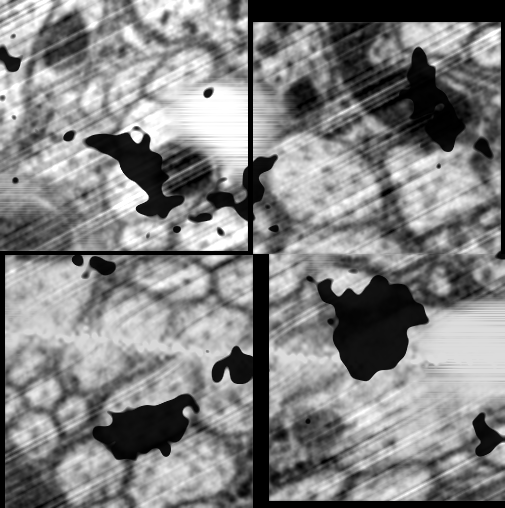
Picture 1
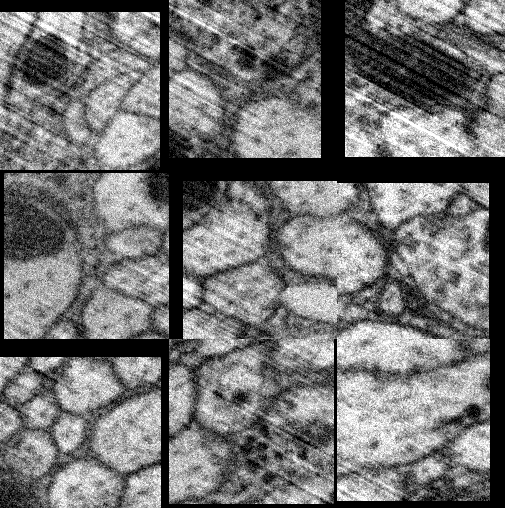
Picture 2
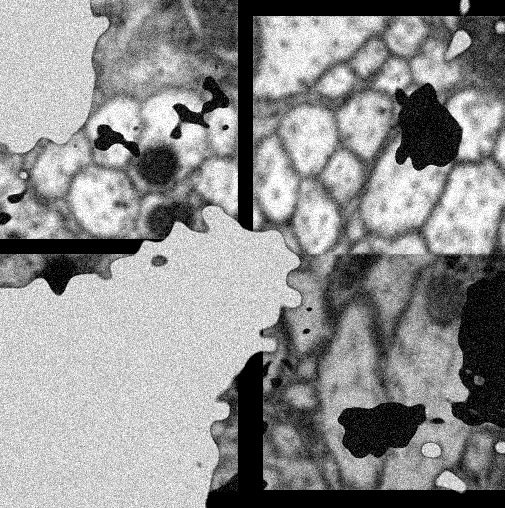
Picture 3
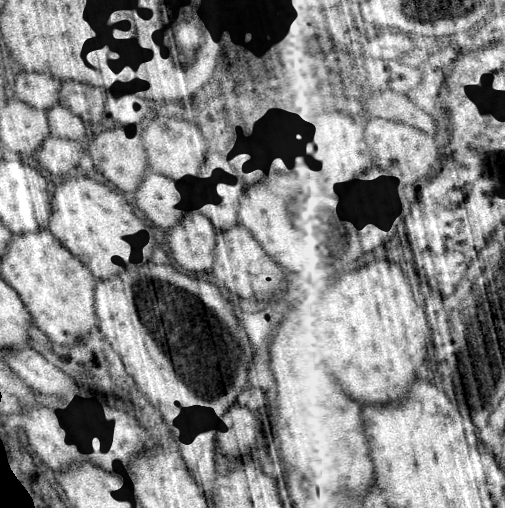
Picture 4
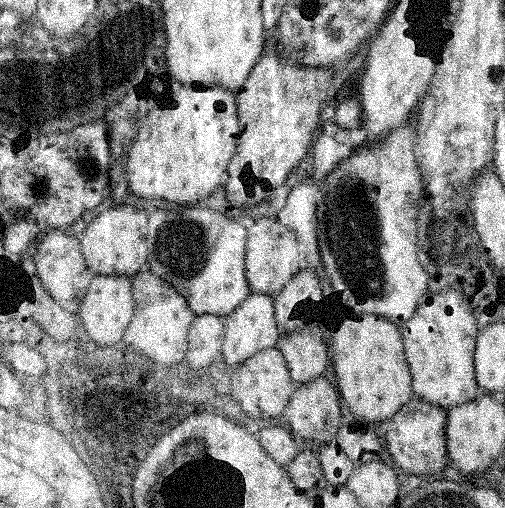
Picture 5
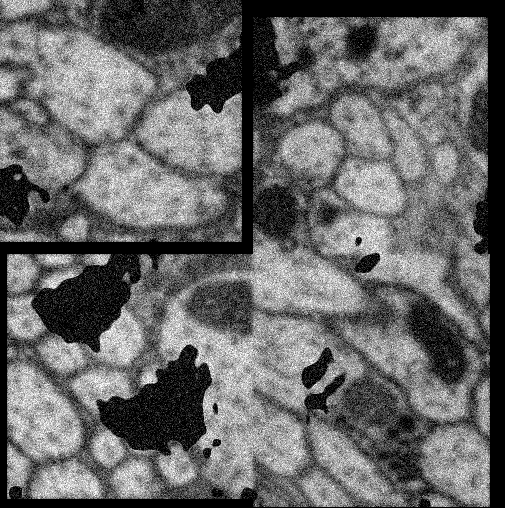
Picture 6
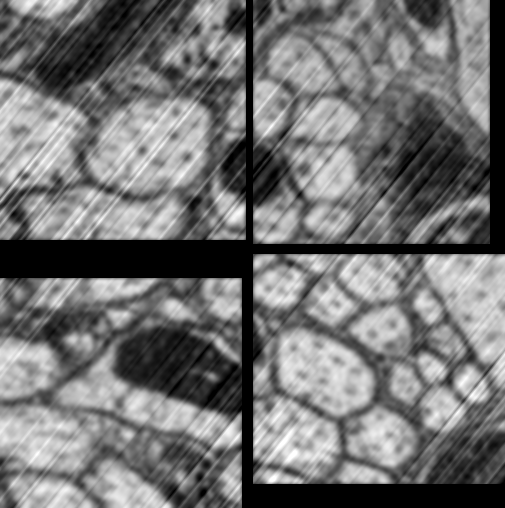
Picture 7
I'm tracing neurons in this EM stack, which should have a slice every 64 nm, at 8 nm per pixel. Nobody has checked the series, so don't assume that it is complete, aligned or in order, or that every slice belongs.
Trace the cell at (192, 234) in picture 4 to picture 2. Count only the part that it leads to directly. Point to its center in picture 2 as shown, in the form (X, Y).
(202, 333)

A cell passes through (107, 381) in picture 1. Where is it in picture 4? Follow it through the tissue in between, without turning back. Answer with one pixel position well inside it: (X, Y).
(118, 154)

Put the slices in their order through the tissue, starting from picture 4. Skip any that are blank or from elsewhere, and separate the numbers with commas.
4, 7, 5, 6, 3, 1, 2

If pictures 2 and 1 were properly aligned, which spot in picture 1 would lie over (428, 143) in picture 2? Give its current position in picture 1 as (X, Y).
(429, 178)

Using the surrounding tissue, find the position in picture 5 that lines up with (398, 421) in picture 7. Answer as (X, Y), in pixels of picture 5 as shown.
(396, 446)

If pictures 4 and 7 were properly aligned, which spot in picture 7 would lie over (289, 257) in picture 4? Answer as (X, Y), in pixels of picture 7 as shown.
(223, 211)

